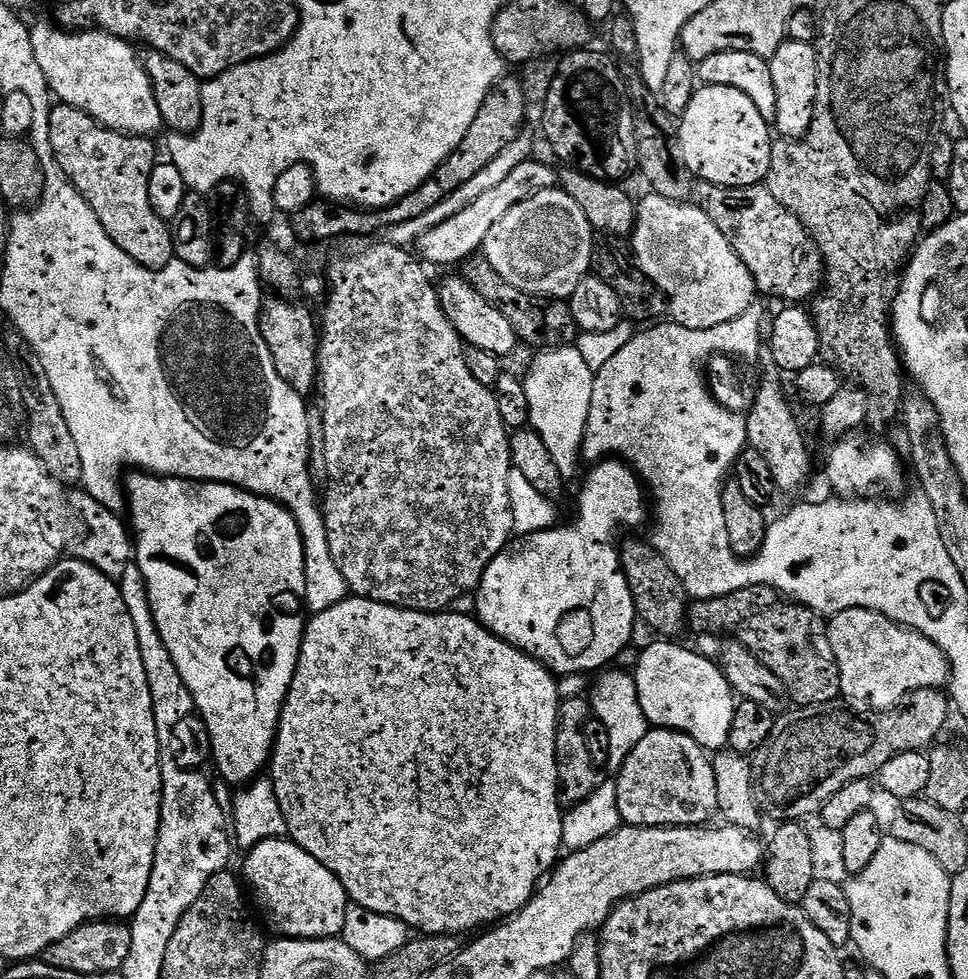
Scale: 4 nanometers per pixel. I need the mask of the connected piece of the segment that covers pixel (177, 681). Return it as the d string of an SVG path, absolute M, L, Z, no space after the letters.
M135 562L126 566L126 571L118 583L123 601L126 602L126 608L130 612L130 618L134 619L134 628L138 631L138 644L142 652L142 662L146 669L146 682L150 686L156 729L162 734L171 733L172 728L178 726L178 722L183 716L193 715L192 695L186 686L186 682L182 682L182 674L178 674L178 666L174 666L173 659L170 658L169 651L166 650L165 643L162 642L161 635L158 634L153 611L150 610L145 579L142 578L142 572Z

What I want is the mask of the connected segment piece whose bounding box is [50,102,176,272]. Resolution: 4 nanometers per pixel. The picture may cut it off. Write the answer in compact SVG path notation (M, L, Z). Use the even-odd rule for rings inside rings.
M57 103L50 114L50 144L54 158L64 177L86 198L90 210L98 214L98 222L110 234L110 238L134 262L151 272L161 272L174 259L176 251L172 241L172 229L169 221L163 220L154 212L150 204L150 176L158 163L156 148L147 136L127 135L114 129L106 128L99 121L72 105Z

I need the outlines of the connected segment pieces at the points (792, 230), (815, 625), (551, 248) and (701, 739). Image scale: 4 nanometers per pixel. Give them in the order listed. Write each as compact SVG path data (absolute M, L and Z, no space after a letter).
M700 182L694 192L697 197L700 195L699 208L722 230L726 242L730 242L752 275L757 293L764 295L765 292L776 300L784 300L780 302L804 302L800 300L811 301L821 291L824 262L819 248L810 247L803 222L786 210L768 187L755 184L749 188L723 188Z
M755 584L728 596L689 603L686 608L686 624L696 632L709 632L712 636L720 636L719 638L732 637L739 640L741 646L754 654L754 658L758 658L758 662L762 662L762 666L766 666L766 670L770 670L770 674L774 674L778 682L782 682L782 686L788 691L789 701L801 709L816 710L821 706L831 705L828 704L831 700L841 699L840 671L834 658L834 650L830 646L825 621L804 605L785 598L774 588Z
M547 188L541 192L533 192L518 206L514 206L494 226L490 226L490 234L486 234L482 254L494 266L501 281L514 290L525 292L527 296L535 296L545 300L567 301L574 294L578 282L589 275L594 264L594 247L592 248L594 229L586 218L582 206L570 198L563 188Z
M654 640L639 656L636 672L634 671L632 677L636 682L639 704L651 725L685 732L694 737L707 752L721 751L727 745L736 698L719 665L713 659L710 661L688 648L676 645L672 640Z

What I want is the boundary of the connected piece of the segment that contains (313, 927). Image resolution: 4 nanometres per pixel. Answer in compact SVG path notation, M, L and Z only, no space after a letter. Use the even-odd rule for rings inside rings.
M286 838L264 840L252 848L247 856L245 873L243 872L245 881L250 882L261 904L266 906L264 914L267 920L281 931L281 935L289 939L312 940L331 939L341 933L350 901L345 888L332 871L327 870L316 858Z

